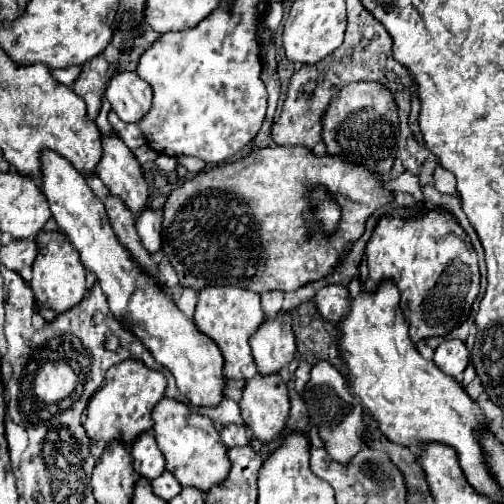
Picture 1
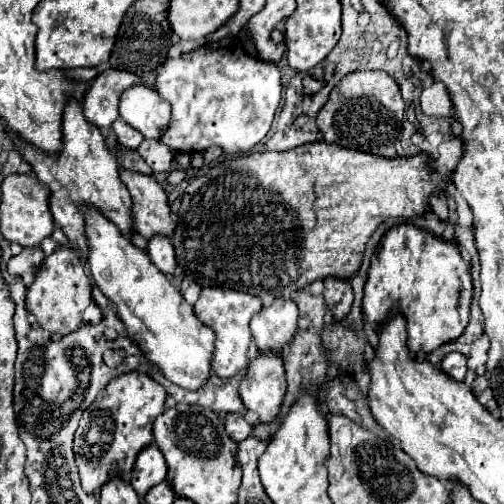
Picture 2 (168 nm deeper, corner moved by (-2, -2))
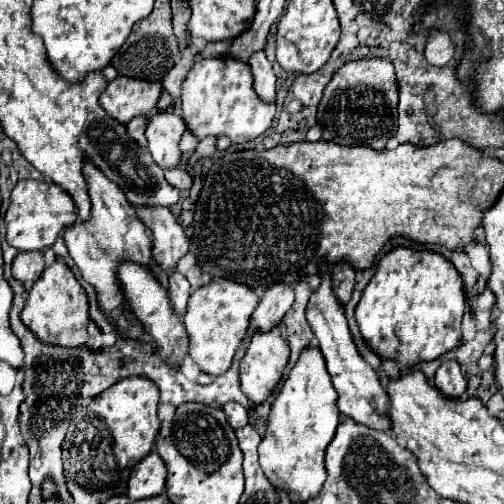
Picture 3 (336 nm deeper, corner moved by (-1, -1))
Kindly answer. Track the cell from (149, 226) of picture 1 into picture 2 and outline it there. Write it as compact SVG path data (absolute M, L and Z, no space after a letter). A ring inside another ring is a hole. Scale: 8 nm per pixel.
M153 236L147 242L147 254L161 272L173 274L173 270L175 270L175 252L173 252L171 240L167 236Z

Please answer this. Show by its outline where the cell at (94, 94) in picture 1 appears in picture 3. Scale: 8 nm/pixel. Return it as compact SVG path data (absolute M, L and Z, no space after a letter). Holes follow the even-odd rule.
M116 77L100 95L100 105L116 121L128 123L128 119L152 113L162 91L163 86L160 83Z

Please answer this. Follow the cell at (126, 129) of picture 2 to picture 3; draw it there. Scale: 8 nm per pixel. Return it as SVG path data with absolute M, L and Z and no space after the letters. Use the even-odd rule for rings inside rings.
M136 117L136 119L132 119L132 121L126 125L126 127L128 127L128 135L130 135L134 141L138 141L142 147L148 145L146 135L144 135L146 123L148 123L148 117Z

